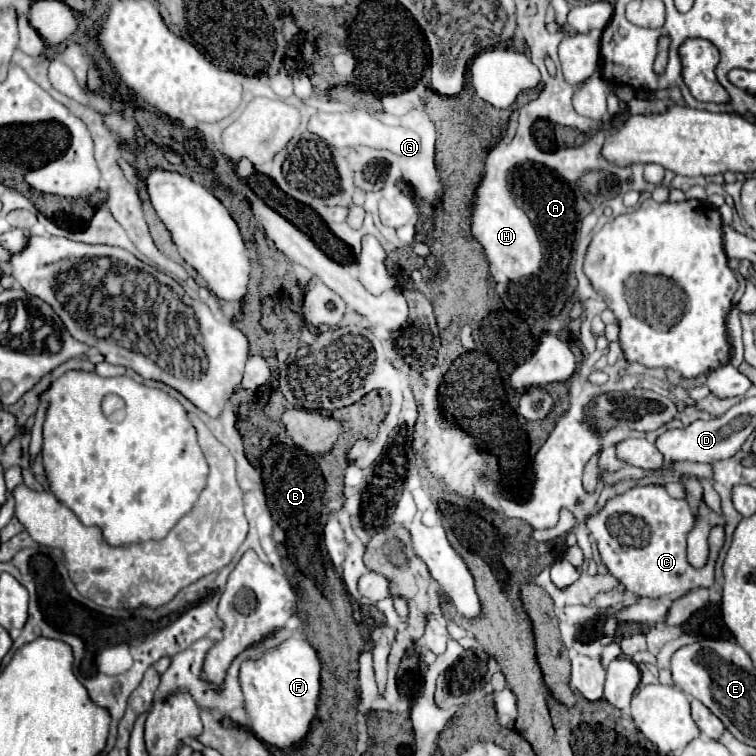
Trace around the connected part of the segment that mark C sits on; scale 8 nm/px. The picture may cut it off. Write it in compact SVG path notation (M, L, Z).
M657 484L629 488L627 492L609 500L601 512L593 514L587 520L587 528L597 542L603 564L619 580L619 584L623 584L625 590L633 592L639 598L661 598L667 602L675 602L699 586L711 588L715 582L715 563L725 541L724 528L714 526L711 529L708 538L710 547L708 561L703 568L693 568L687 562L687 534L693 530L693 526L695 526L695 514L691 510L689 502L671 498L667 494L667 490L663 486L657 486Z

